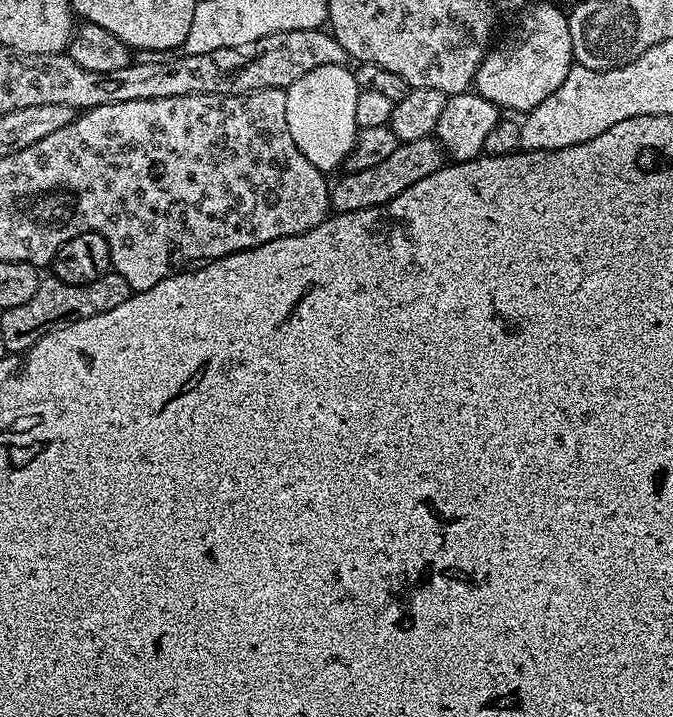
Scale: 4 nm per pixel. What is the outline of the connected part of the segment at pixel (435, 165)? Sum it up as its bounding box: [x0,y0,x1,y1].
[330,136,446,213]

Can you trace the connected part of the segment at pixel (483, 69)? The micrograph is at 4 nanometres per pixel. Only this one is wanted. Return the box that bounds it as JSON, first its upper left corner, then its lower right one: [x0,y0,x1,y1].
[474,2,575,114]

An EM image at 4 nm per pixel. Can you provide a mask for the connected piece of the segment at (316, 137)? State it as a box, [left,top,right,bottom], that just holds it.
[286,64,361,174]

